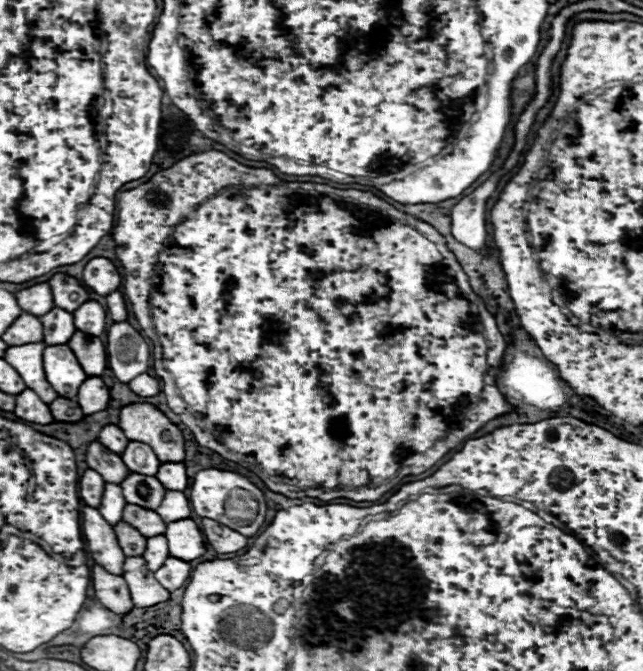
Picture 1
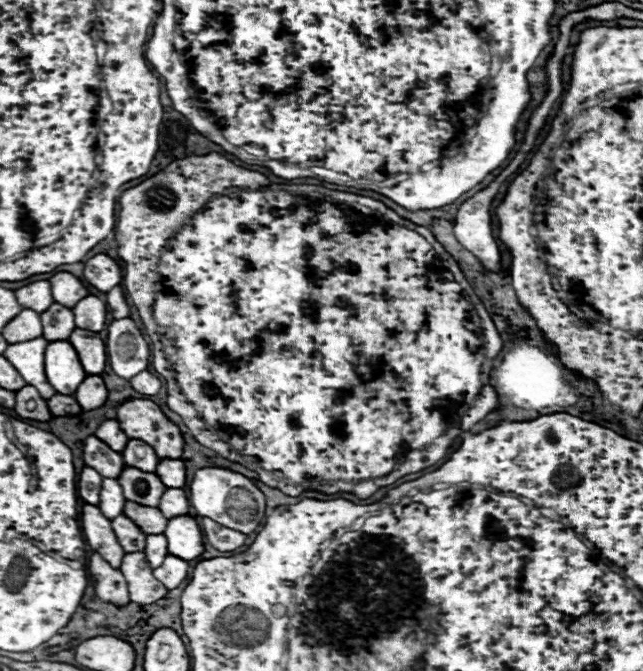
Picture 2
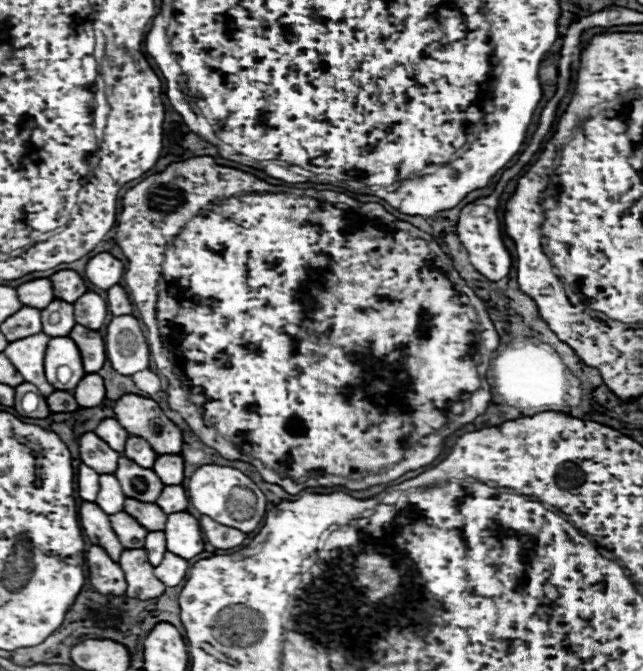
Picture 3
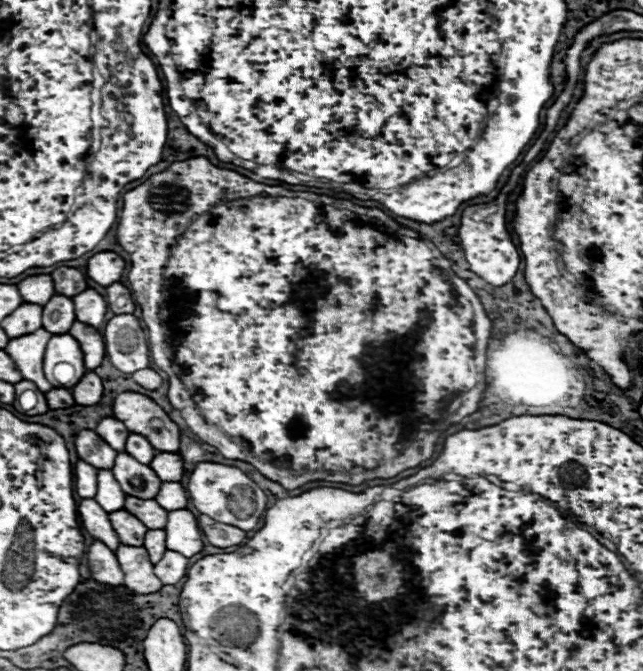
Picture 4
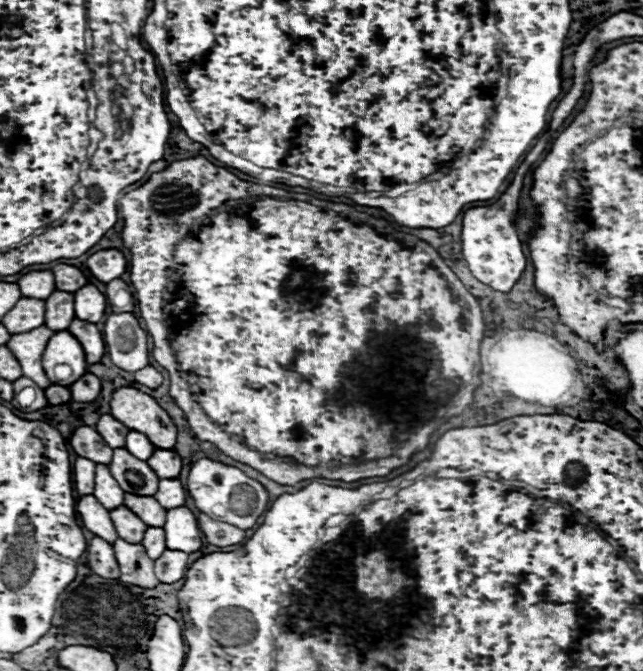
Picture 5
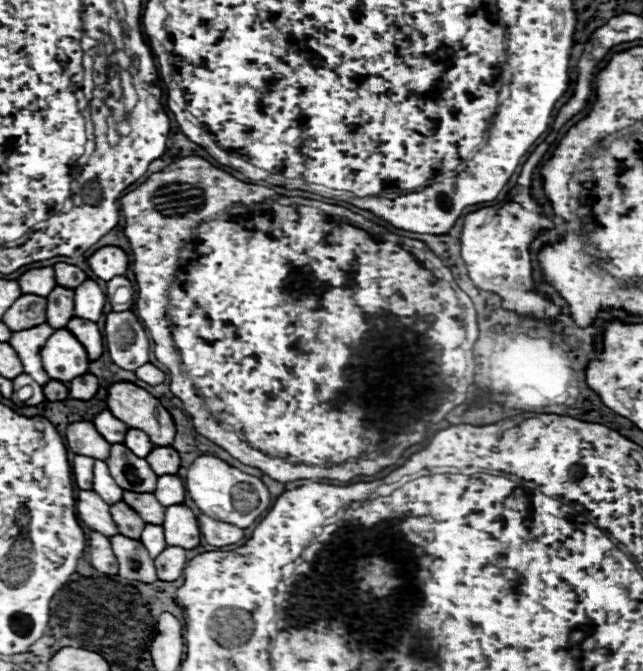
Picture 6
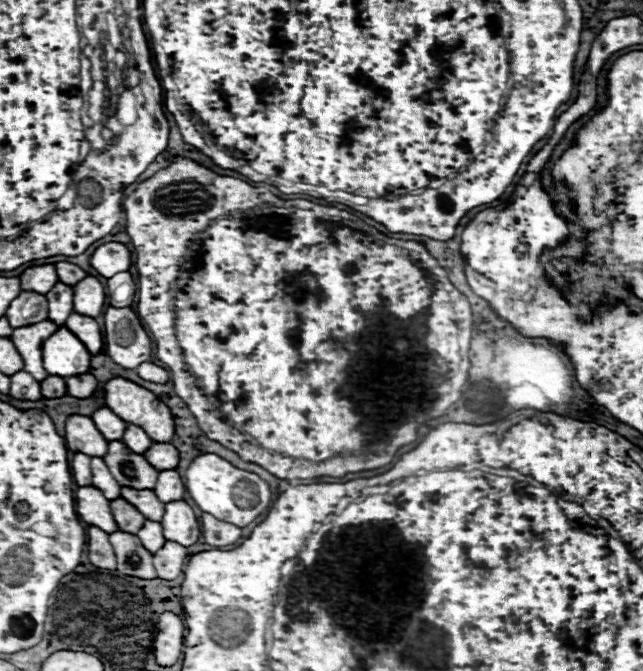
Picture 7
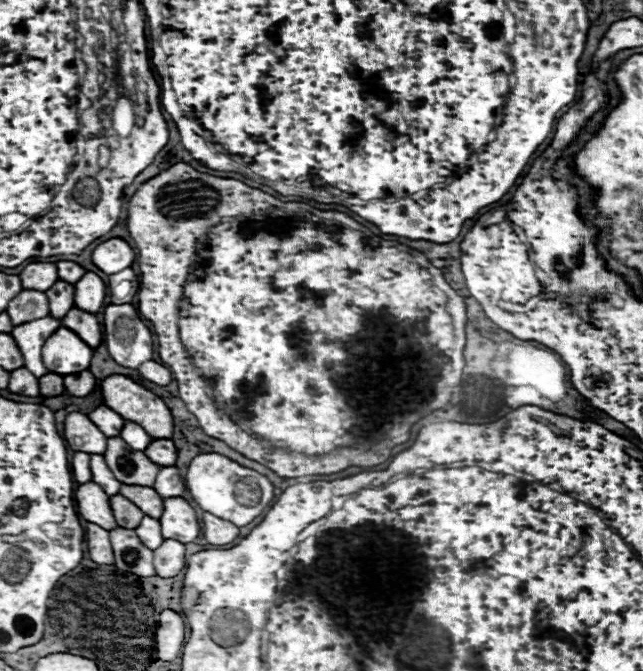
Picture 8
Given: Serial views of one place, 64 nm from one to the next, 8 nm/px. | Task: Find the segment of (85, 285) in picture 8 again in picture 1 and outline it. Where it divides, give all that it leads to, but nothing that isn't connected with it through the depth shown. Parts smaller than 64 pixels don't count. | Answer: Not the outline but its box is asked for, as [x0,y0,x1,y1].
[74,300,106,336]

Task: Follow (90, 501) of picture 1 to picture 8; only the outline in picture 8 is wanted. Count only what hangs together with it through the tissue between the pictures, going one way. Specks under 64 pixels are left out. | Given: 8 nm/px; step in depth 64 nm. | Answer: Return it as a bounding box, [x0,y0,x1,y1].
[72,452,92,484]

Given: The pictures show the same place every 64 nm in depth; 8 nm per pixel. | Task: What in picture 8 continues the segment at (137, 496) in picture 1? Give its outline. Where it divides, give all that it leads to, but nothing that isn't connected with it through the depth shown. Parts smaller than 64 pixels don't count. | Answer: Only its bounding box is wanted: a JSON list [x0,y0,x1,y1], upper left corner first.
[104,436,160,486]

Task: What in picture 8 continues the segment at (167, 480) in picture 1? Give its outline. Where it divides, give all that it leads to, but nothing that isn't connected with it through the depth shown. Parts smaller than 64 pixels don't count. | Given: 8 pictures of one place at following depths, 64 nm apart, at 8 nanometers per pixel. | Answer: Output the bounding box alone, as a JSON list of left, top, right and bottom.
[146,438,178,466]

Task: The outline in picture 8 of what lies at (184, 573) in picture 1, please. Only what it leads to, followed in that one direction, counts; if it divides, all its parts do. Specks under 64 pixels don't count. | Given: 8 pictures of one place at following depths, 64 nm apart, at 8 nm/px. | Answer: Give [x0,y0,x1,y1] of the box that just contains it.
[154,540,186,578]

